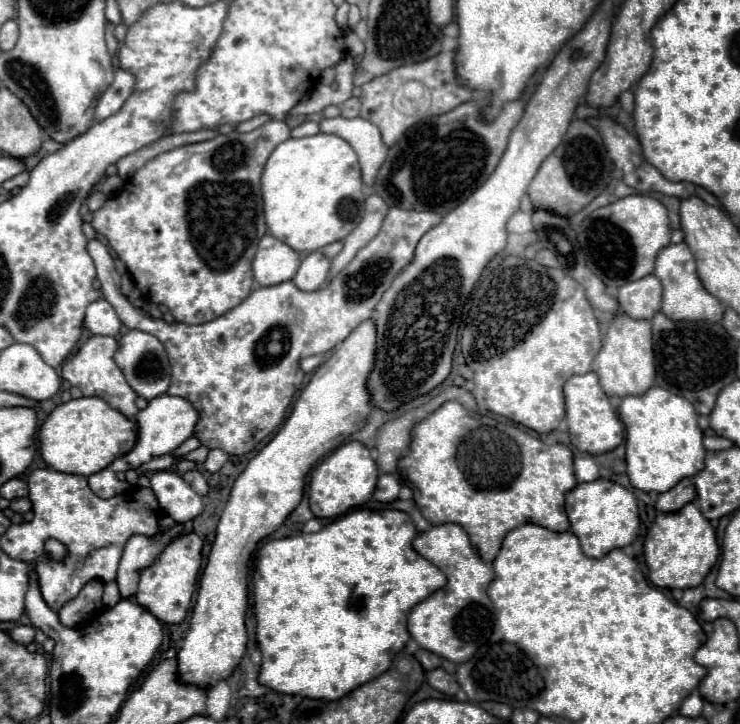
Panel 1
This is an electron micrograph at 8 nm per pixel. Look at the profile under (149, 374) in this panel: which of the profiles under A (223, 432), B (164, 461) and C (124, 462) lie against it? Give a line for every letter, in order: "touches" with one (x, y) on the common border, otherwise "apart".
A: touches (165, 351)
B: apart
C: touches (157, 396)

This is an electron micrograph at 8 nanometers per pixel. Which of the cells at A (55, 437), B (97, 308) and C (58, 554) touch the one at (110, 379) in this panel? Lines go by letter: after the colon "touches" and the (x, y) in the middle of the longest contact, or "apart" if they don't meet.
A: touches (109, 405)
B: touches (102, 334)
C: apart

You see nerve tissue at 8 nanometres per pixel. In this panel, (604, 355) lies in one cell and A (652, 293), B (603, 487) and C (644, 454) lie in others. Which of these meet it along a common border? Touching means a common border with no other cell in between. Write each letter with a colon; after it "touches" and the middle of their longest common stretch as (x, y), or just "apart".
A: touches (632, 317)
B: apart
C: touches (638, 393)

